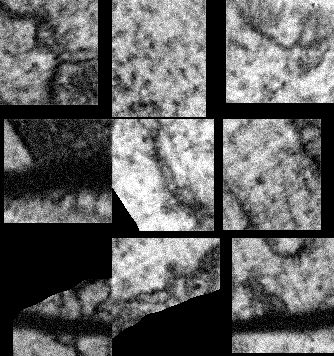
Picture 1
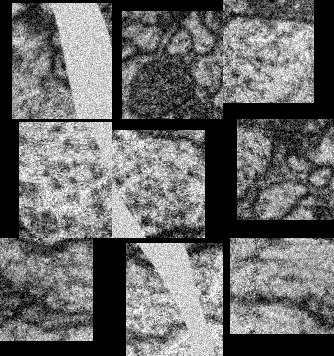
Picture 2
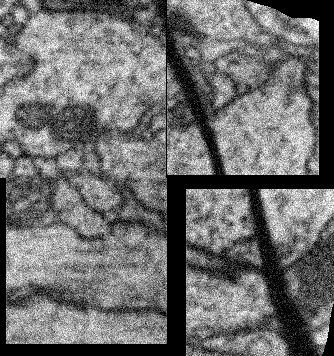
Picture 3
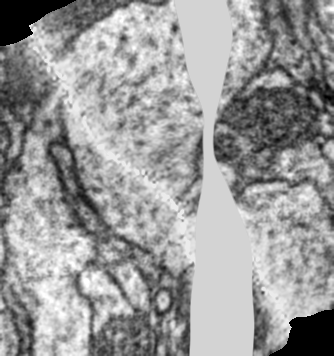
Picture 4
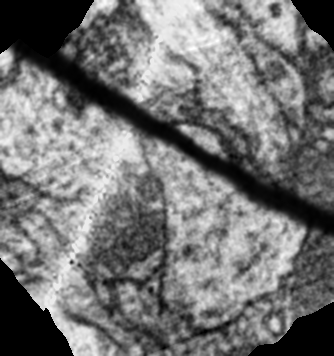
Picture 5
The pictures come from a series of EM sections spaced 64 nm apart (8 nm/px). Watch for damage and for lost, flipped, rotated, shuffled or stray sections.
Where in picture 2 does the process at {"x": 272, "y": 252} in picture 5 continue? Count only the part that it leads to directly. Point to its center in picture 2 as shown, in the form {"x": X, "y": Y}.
{"x": 85, "y": 187}

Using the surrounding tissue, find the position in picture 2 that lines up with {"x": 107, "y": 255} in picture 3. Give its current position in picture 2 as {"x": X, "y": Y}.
{"x": 250, "y": 257}

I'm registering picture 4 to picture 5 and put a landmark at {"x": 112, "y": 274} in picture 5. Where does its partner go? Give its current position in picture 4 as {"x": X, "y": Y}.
{"x": 307, "y": 89}

